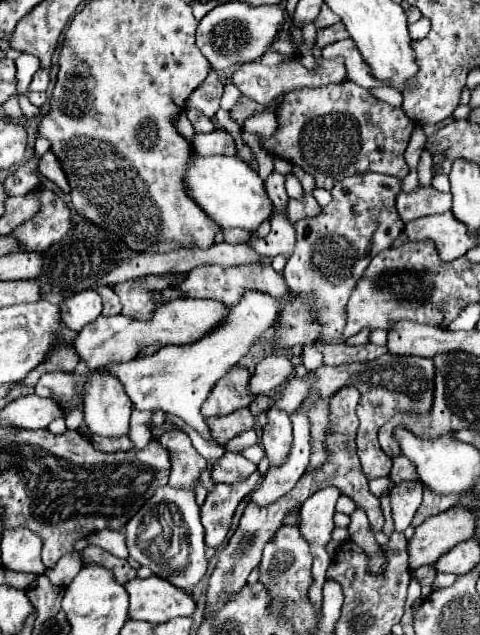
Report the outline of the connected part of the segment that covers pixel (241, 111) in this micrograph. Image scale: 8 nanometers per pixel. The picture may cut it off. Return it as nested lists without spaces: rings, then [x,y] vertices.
[[[242,97],[240,103],[232,109],[232,117],[234,117],[234,121],[238,121],[242,125],[248,115],[252,115],[254,111],[262,111],[262,109],[272,109],[272,107],[256,107],[256,103],[252,103],[250,99]]]

